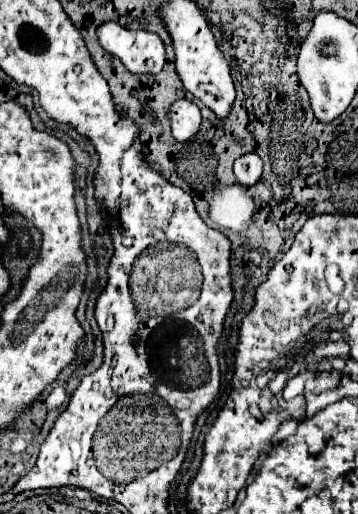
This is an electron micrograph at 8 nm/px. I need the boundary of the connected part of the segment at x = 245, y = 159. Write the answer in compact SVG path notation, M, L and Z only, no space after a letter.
M255 153L241 155L239 159L235 159L235 165L233 165L237 181L245 187L251 187L261 179L261 169L263 169L263 163L261 163L259 155L255 155Z

